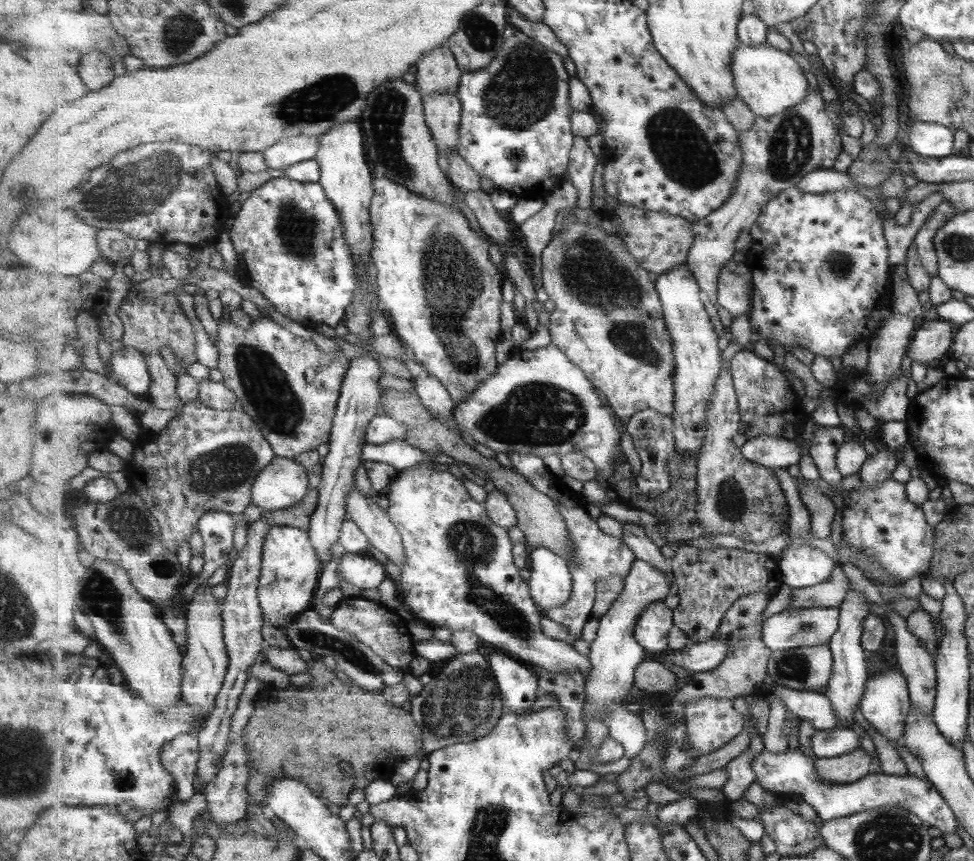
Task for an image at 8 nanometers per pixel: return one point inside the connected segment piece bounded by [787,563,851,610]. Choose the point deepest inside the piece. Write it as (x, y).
(832, 593)

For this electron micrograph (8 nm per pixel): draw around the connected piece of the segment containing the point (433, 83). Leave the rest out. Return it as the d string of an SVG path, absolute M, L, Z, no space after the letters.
M447 44L426 53L416 64L418 89L424 96L453 95L460 88L465 72L459 68L454 52Z

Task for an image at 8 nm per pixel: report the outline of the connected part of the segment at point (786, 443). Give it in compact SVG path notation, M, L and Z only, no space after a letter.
M766 434L749 439L741 450L747 460L770 469L798 465L801 458L801 447L794 439L777 438Z

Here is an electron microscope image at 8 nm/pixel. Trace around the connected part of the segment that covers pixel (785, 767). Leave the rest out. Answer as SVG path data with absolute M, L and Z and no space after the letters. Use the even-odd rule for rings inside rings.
M801 748L786 749L782 753L769 752L764 749L753 760L752 766L755 783L759 788L776 794L796 794L816 811L817 817L824 822L845 818L864 810L875 809L883 805L899 805L902 809L913 813L919 820L937 828L939 832L955 833L955 816L936 787L928 779L918 779L911 774L886 775L869 773L857 782L836 783L819 776L816 769L818 757L807 756Z

